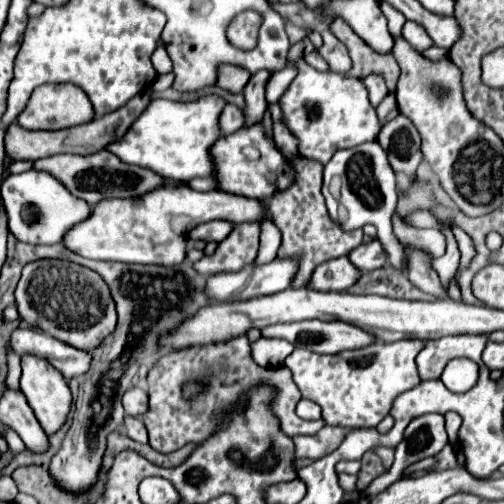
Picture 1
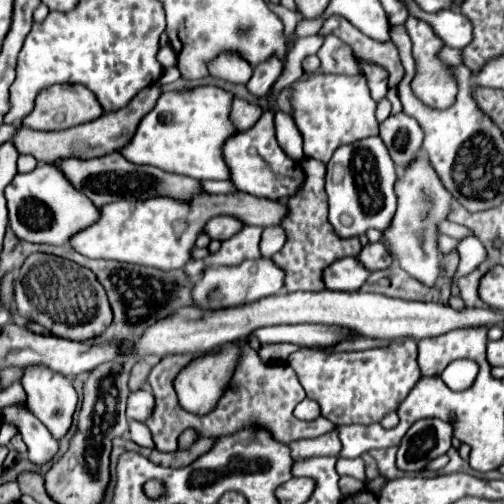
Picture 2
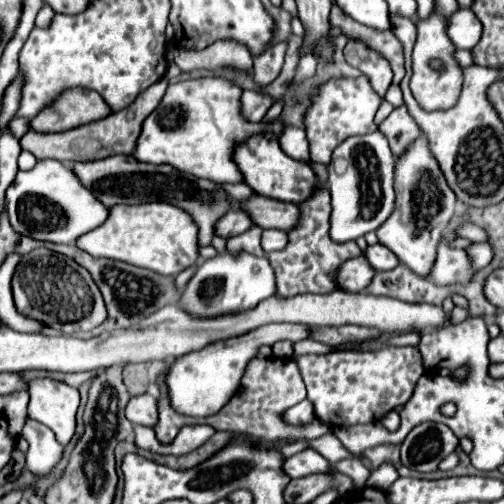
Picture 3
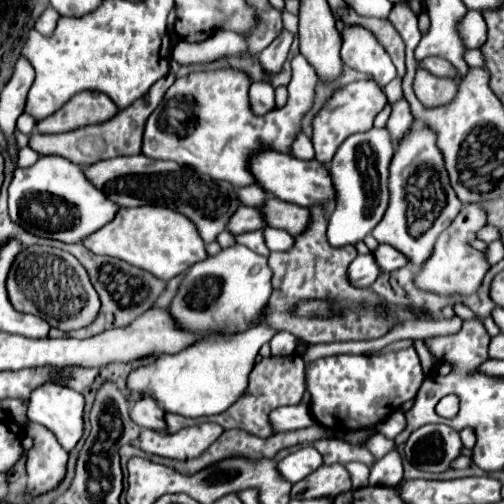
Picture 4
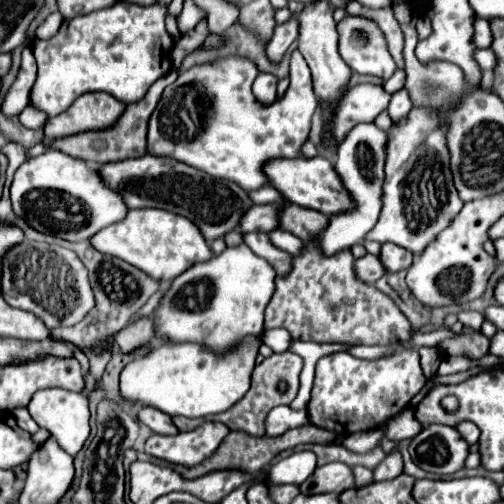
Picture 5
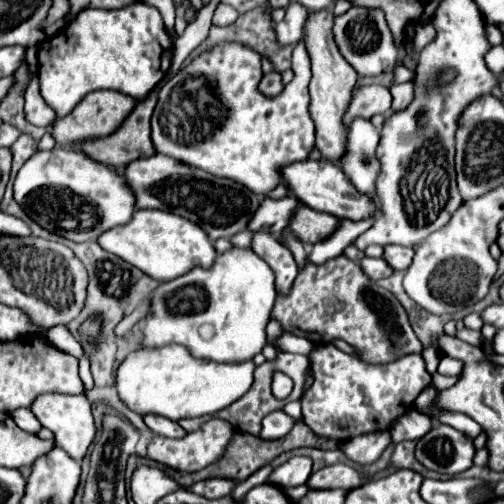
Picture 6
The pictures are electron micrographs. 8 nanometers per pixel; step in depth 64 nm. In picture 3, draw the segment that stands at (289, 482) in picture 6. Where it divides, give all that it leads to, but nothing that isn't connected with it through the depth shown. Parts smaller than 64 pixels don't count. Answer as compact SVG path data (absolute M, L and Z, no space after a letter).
M304 450L304 452L294 454L286 460L284 472L290 478L302 478L302 476L308 476L308 474L330 473L332 472L332 466L318 452Z

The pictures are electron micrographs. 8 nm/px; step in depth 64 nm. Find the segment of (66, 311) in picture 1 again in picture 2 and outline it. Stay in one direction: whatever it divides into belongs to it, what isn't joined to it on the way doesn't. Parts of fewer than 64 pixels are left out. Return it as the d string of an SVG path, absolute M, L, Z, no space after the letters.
M32 254L22 264L14 288L20 316L44 326L58 338L88 342L98 338L108 324L112 324L112 308L104 286L88 268L78 266L76 262L50 254Z

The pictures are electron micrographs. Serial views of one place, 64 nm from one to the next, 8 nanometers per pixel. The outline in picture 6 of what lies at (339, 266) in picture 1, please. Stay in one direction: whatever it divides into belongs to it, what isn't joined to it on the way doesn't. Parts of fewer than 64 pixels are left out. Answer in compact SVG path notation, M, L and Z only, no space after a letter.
M364 256L360 260L360 268L364 268L364 274L370 280L380 280L380 278L386 278L386 276L392 274L392 268L382 258L368 258L368 256Z

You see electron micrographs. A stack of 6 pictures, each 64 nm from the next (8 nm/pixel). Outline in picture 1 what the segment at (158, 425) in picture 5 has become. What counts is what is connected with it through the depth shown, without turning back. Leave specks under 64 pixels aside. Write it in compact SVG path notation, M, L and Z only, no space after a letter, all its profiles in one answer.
M134 386L134 388L130 388L124 394L122 404L124 404L124 412L126 414L130 414L130 416L142 416L148 410L148 394L146 394L146 390Z

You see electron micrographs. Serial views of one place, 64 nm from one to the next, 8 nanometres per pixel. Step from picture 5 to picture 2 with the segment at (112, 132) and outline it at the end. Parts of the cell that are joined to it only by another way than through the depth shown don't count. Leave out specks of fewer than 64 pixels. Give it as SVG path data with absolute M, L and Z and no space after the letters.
M158 84L148 86L138 96L134 96L126 108L102 114L98 120L86 122L84 126L60 130L60 132L38 132L38 130L28 130L28 128L20 126L16 136L12 138L12 142L18 150L18 154L30 154L38 162L54 162L58 158L84 158L84 160L88 160L88 158L104 156L104 154L120 150L122 146L126 146L132 140L138 122L142 120L144 114L148 114L150 108L154 108L158 96L160 96L160 86Z

